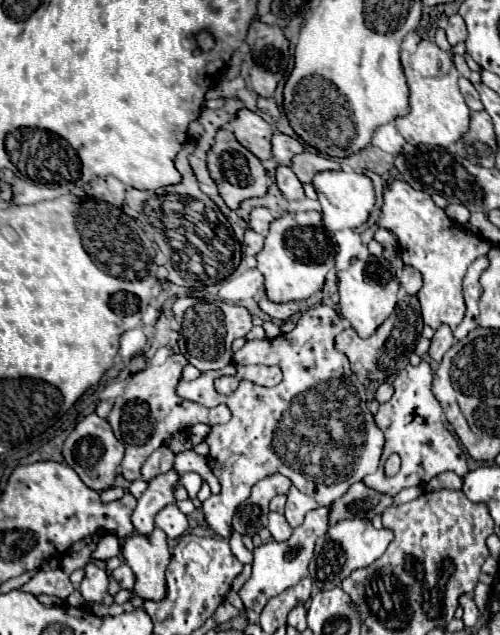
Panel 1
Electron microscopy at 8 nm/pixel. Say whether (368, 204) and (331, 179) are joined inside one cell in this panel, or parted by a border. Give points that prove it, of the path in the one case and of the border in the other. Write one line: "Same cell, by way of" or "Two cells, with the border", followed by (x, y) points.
Same cell, by way of (349, 192)

